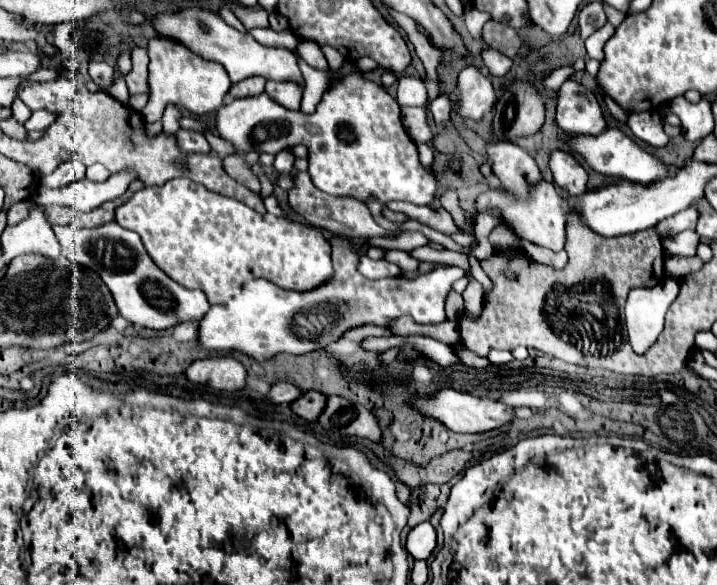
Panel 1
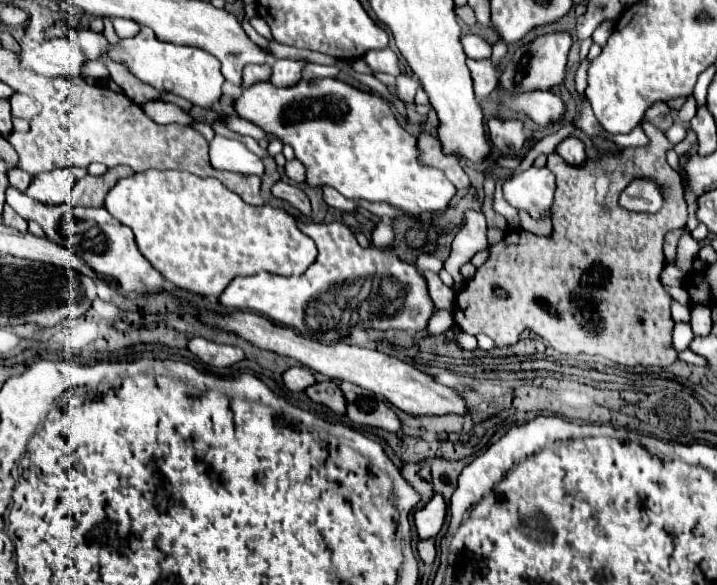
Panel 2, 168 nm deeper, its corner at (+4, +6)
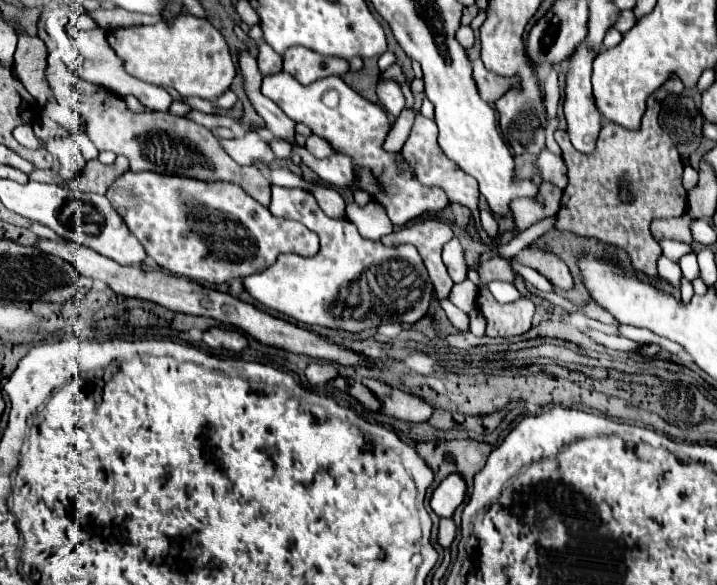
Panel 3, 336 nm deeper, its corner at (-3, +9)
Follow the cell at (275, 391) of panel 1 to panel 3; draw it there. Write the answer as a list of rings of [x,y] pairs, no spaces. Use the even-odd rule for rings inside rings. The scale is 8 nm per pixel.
[[[310,363],[306,367],[306,377],[312,385],[318,385],[318,383],[326,383],[326,381],[336,379],[338,369],[334,363]]]

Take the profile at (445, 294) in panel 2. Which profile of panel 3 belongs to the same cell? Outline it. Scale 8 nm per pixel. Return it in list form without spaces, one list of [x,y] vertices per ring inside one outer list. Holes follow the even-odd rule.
[[[424,219],[406,225],[400,231],[392,231],[390,235],[384,235],[380,241],[388,247],[412,243],[424,259],[424,265],[434,283],[434,295],[440,301],[450,293],[450,275],[440,257],[442,245],[448,243],[450,239],[452,239],[452,229],[446,223],[438,219]]]

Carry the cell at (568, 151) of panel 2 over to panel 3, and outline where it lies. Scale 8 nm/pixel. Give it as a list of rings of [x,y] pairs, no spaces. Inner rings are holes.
[[[584,43],[580,47],[576,47],[576,51],[572,53],[572,57],[568,59],[568,71],[566,71],[566,99],[564,99],[564,115],[568,121],[568,135],[572,145],[580,151],[580,153],[592,153],[596,149],[596,139],[602,127],[602,115],[596,107],[596,99],[592,95],[592,61],[596,57],[596,51],[584,47]]]

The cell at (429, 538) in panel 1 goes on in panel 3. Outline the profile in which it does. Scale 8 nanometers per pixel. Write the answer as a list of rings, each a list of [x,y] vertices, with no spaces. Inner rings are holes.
[[[460,473],[448,475],[432,493],[430,507],[438,517],[452,517],[456,507],[464,501],[466,495],[466,481]]]

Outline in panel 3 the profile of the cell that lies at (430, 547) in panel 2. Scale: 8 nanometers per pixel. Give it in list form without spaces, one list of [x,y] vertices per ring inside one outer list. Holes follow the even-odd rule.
[[[444,517],[444,519],[440,519],[440,531],[438,531],[438,543],[444,547],[444,549],[448,549],[450,545],[452,545],[452,541],[454,541],[454,537],[456,537],[456,523],[454,523],[454,519],[452,517]]]

